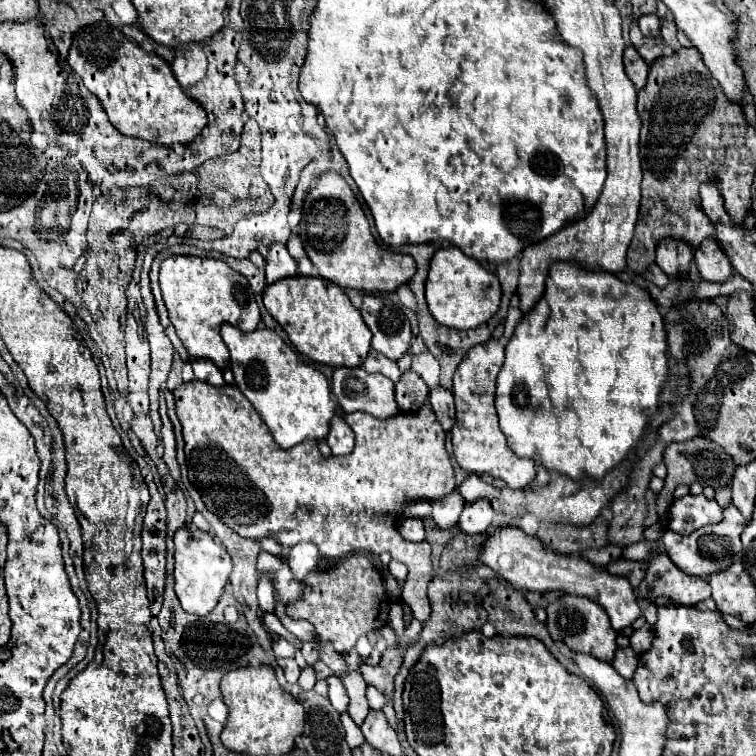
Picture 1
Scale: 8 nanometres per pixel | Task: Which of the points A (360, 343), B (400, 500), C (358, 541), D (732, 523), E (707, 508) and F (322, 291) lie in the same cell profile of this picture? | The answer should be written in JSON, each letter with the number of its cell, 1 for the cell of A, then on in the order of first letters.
{"A":1,"B":2,"C":2,"D":3,"E":4,"F":1}

